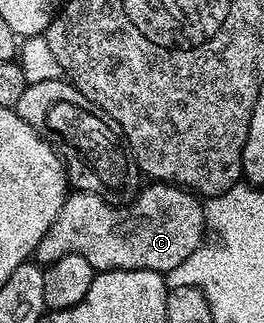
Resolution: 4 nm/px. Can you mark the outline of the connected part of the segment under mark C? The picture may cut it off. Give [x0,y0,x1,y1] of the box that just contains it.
[33,181,207,273]

